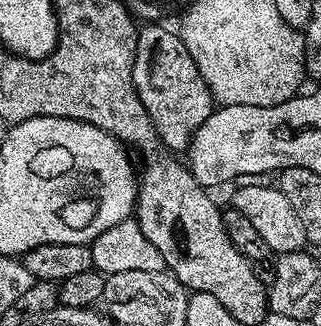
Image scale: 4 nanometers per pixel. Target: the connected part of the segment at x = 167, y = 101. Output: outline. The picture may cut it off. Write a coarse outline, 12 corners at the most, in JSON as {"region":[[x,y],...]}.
{"region":[[173,28],[137,30],[132,80],[172,149],[214,109]]}

